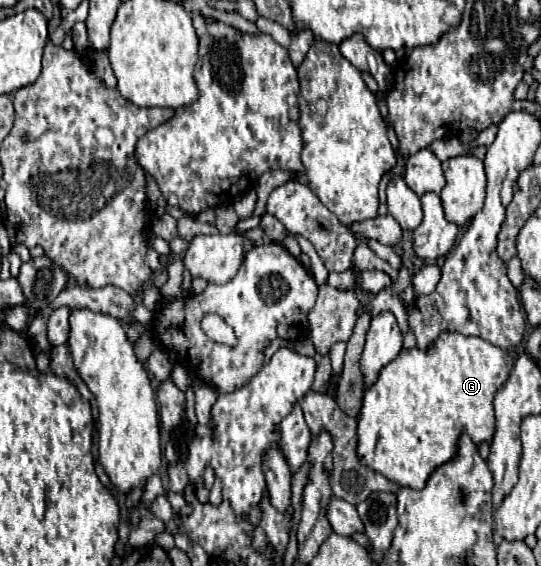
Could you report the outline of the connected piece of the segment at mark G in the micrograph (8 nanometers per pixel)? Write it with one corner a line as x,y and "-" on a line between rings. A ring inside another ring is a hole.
445,332
437,338
429,352
417,348
403,350
393,362
389,362
373,388
365,390
361,416
357,420
359,446
357,454
363,464
381,472
399,486
409,486
421,490
435,468
453,460
459,450
461,432
465,432
477,446
481,442
491,442
495,434
493,416
493,396
503,386
511,372
511,362
507,354
475,336
461,336
457,332

